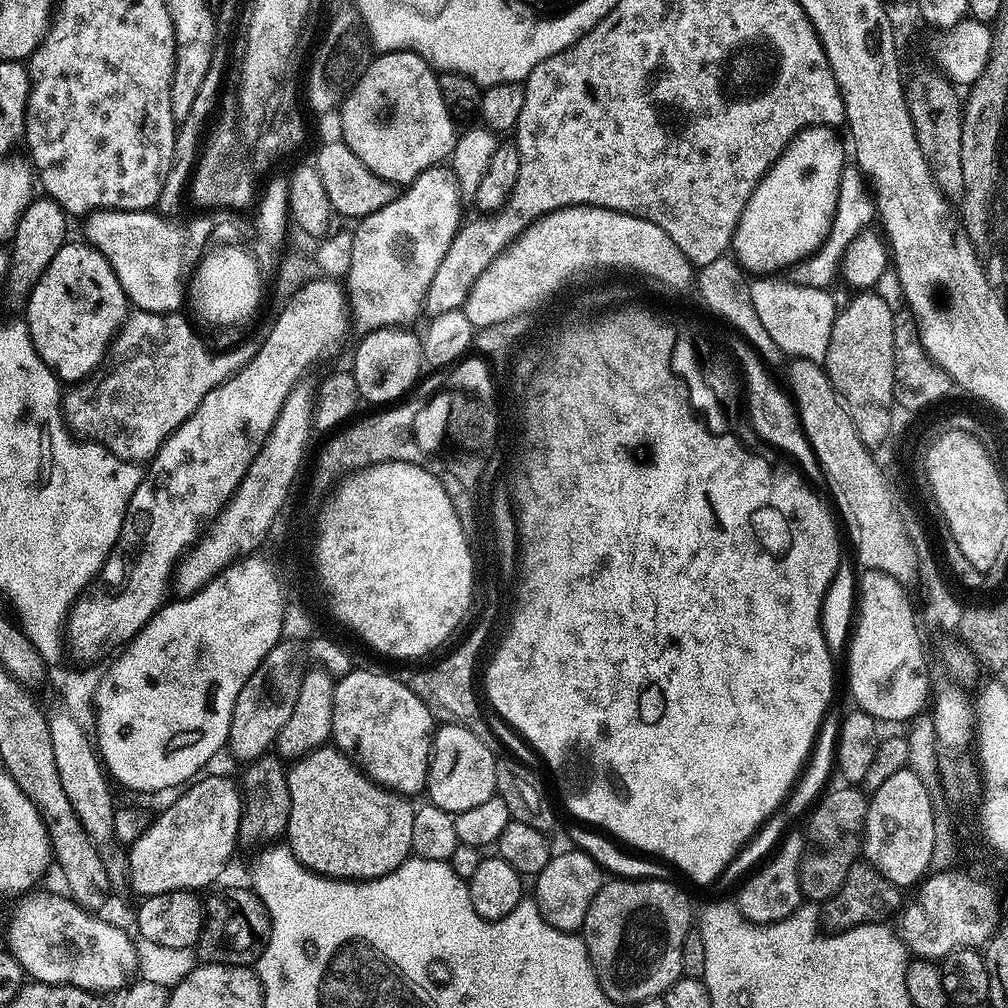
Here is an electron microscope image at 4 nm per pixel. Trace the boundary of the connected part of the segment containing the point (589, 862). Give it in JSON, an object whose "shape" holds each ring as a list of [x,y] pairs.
{"shape":[[[557,851],[550,862],[535,876],[536,893],[534,899],[542,918],[563,932],[579,933],[584,926],[586,910],[590,910],[590,902],[594,902],[594,894],[606,882],[606,873],[585,852]]]}

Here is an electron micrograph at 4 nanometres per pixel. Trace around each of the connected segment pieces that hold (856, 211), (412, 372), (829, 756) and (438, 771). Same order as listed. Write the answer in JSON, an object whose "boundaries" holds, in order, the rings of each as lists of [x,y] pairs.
{"boundaries":[[[[845,165],[842,178],[839,182],[838,202],[835,208],[835,218],[832,219],[832,228],[827,238],[816,253],[807,259],[801,260],[792,270],[792,279],[796,284],[810,286],[811,288],[827,289],[839,273],[840,260],[847,246],[862,231],[865,231],[875,221],[875,201],[871,194],[866,178],[857,165]]],[[[404,326],[379,328],[359,337],[360,345],[352,356],[350,371],[354,382],[358,382],[361,401],[376,404],[372,406],[388,406],[411,393],[408,391],[415,386],[420,367],[424,368],[426,363],[421,337],[408,331],[412,330]]],[[[830,710],[824,716],[823,722],[816,733],[816,741],[809,753],[809,757],[805,763],[803,770],[797,777],[796,783],[793,784],[792,791],[789,792],[788,799],[784,801],[782,808],[775,812],[766,823],[760,827],[759,831],[755,833],[748,840],[743,848],[741,848],[738,855],[731,860],[726,870],[721,876],[721,883],[730,884],[734,880],[739,881],[748,871],[751,871],[756,865],[759,865],[778,845],[783,836],[789,829],[788,820],[801,818],[813,807],[813,804],[820,798],[821,794],[827,787],[826,782],[831,775],[833,775],[835,767],[835,750],[836,739],[840,733],[841,713],[836,710]]],[[[440,724],[432,737],[432,759],[428,762],[427,799],[453,814],[490,802],[496,793],[495,766],[498,756],[463,724]]]]}

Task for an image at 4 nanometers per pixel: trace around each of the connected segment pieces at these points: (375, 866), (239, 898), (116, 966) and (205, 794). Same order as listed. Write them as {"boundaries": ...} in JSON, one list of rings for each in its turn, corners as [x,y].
{"boundaries":[[[[316,748],[295,761],[286,775],[290,786],[286,846],[311,872],[334,880],[377,880],[413,855],[413,801],[374,783],[339,748]]],[[[251,887],[228,888],[206,900],[204,929],[195,953],[206,964],[255,965],[272,937],[272,916]]],[[[36,891],[17,899],[20,901],[8,920],[6,948],[25,973],[42,984],[69,984],[97,994],[123,989],[129,983],[128,975],[137,971],[133,937],[99,920],[99,915],[87,912],[67,895]]],[[[201,775],[195,782],[189,783],[179,793],[181,796],[160,817],[156,816],[142,835],[127,849],[126,874],[130,886],[132,884],[138,894],[137,897],[201,890],[200,888],[214,883],[223,874],[224,867],[227,866],[228,859],[236,848],[236,840],[241,839],[240,819],[244,813],[244,801],[241,785],[237,781],[235,784],[228,776],[208,775]]]]}

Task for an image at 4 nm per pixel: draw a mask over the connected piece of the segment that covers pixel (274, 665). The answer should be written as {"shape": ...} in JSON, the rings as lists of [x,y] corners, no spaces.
{"shape":[[[287,642],[276,644],[274,650],[270,650],[270,654],[262,658],[258,670],[250,674],[250,682],[246,682],[246,686],[242,686],[238,693],[238,702],[234,702],[234,714],[230,718],[230,734],[226,745],[227,751],[232,751],[234,759],[244,760],[243,762],[257,760],[275,745],[282,726],[286,726],[290,713],[294,711],[294,702],[298,702],[301,675],[301,669],[296,669],[296,660],[292,657],[292,648]]]}

